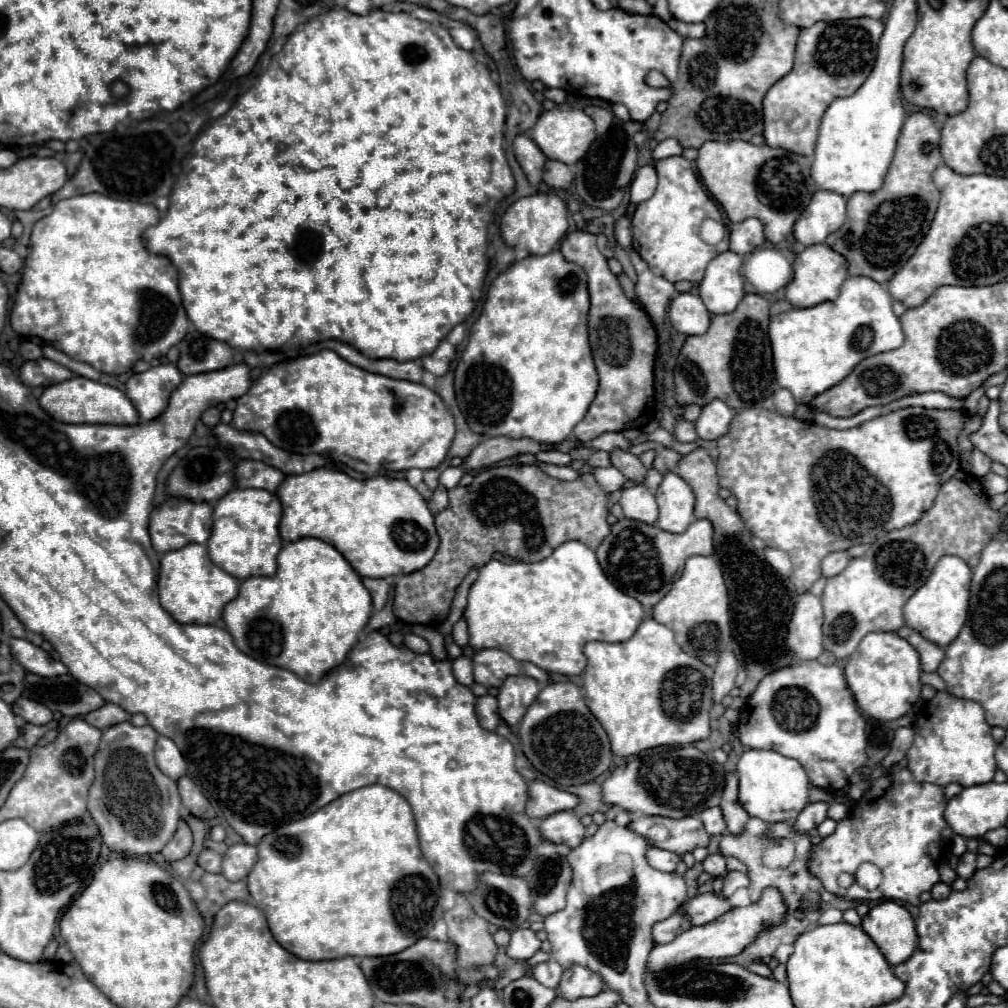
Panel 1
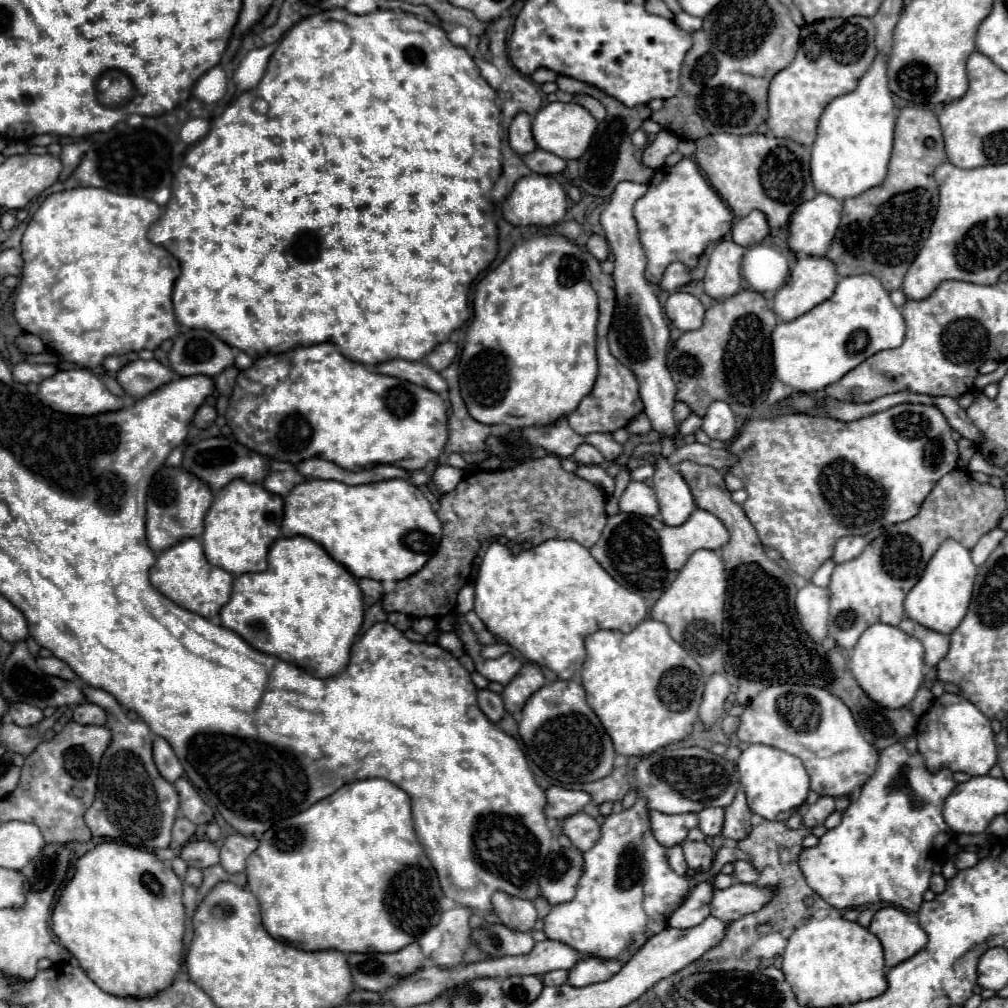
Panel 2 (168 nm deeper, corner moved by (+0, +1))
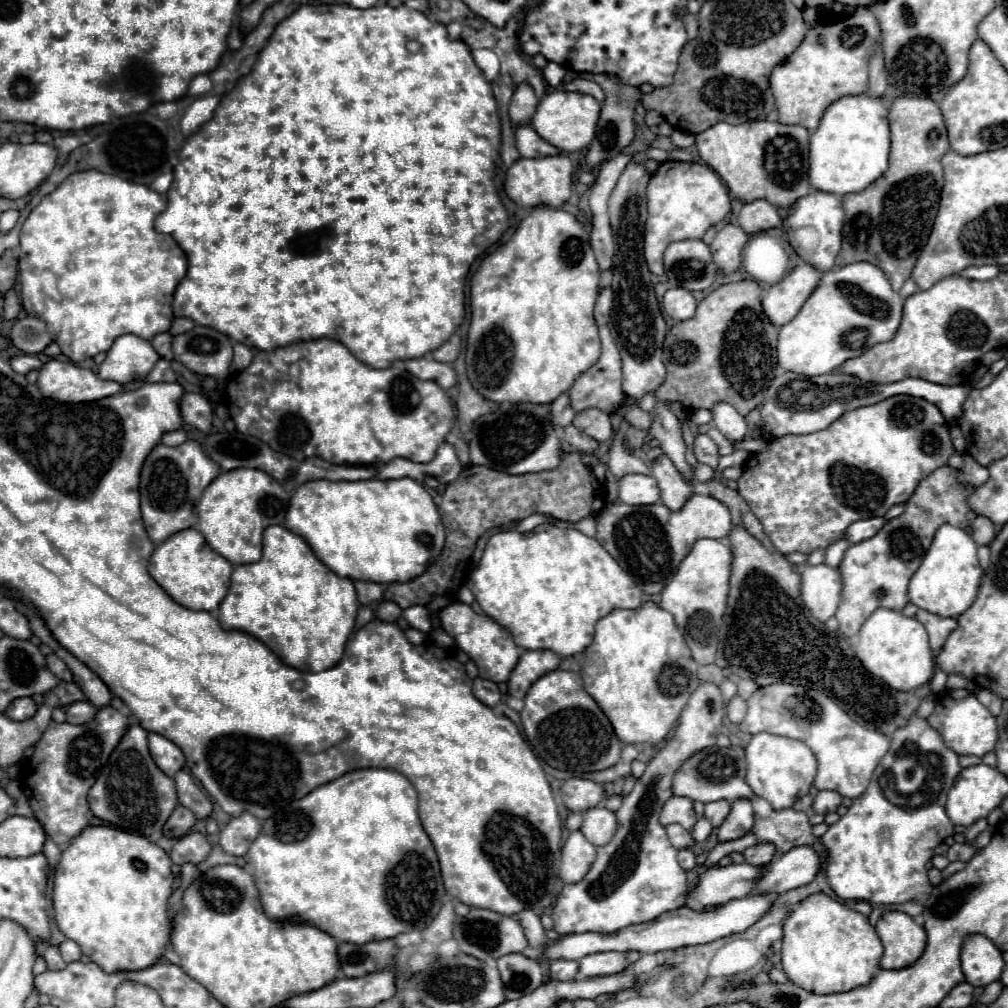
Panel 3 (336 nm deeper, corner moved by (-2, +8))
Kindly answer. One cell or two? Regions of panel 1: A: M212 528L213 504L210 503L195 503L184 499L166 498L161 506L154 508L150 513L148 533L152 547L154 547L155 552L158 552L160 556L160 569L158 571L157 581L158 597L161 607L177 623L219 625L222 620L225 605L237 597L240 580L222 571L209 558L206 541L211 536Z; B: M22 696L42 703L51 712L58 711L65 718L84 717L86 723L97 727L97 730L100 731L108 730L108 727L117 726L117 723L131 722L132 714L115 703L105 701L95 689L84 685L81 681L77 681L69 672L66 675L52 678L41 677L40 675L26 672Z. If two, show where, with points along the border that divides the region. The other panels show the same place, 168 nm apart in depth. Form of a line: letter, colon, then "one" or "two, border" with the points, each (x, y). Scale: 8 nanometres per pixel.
A: two, border (205, 544), (189, 542), (181, 548), (168, 550), (160, 556)
B: two, border (108, 702), (95, 709), (82, 716)

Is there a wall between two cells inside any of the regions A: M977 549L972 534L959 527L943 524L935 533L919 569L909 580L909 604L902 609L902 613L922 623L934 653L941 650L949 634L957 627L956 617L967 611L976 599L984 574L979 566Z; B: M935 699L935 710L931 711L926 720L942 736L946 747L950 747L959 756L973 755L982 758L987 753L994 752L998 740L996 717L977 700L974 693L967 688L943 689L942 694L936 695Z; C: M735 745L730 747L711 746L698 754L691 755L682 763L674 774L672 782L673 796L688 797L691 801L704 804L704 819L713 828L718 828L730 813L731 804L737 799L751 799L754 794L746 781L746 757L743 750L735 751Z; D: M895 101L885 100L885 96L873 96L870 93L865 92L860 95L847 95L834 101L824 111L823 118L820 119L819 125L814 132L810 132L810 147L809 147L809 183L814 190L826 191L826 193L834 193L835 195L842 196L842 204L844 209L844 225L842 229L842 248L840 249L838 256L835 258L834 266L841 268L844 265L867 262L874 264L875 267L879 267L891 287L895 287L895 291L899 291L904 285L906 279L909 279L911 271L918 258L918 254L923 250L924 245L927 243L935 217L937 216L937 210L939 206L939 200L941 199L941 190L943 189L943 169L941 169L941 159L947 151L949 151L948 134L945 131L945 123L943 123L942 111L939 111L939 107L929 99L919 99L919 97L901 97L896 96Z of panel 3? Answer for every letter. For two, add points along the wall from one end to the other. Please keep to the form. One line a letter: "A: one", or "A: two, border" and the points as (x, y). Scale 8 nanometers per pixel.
A: two, border (909, 602), (935, 614), (955, 618)
B: one
C: two, border (703, 803), (719, 799), (728, 800), (731, 803)
D: two, border (889, 103), (887, 122), (890, 142), (887, 168), (863, 190), (849, 192), (842, 196)

